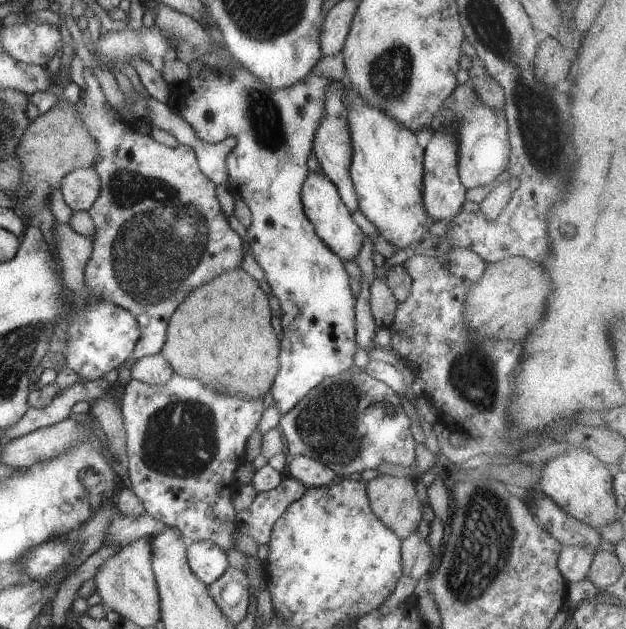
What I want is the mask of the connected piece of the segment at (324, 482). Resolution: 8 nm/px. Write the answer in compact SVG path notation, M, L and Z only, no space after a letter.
M307 456L294 457L286 474L300 481L307 488L329 486L338 479L331 468Z

